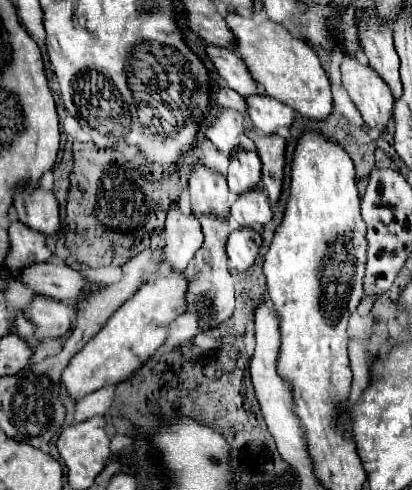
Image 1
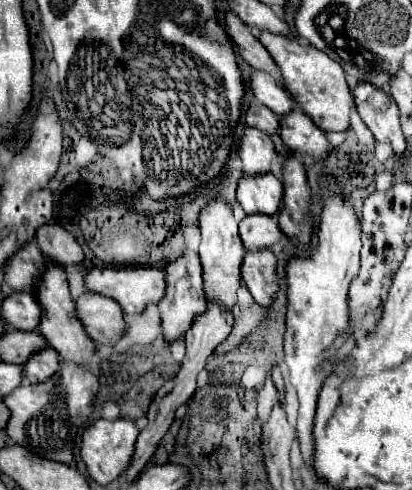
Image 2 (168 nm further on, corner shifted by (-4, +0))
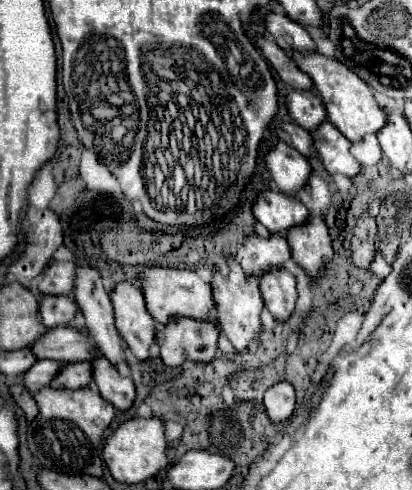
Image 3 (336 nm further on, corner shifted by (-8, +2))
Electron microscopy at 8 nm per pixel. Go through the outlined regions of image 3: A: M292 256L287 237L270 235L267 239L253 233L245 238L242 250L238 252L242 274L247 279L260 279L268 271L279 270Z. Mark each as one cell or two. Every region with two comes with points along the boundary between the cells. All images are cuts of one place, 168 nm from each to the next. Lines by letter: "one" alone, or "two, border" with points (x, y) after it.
A: one

